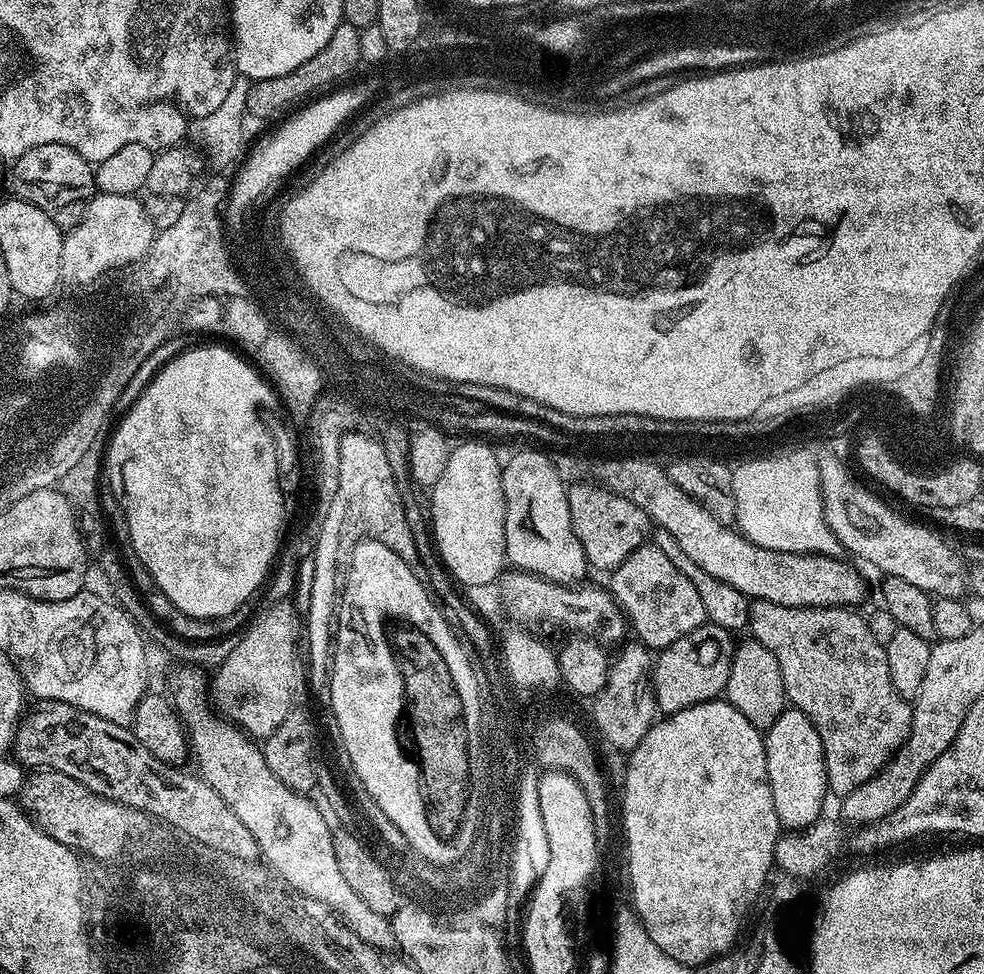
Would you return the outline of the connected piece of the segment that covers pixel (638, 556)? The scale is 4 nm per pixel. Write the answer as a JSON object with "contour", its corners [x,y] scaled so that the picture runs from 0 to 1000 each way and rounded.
{"contour":[[[655,559],[646,565],[620,589],[619,595],[619,607],[634,628],[639,644],[644,645],[649,660],[661,667],[683,662],[718,638],[713,614],[701,593],[666,559]]]}

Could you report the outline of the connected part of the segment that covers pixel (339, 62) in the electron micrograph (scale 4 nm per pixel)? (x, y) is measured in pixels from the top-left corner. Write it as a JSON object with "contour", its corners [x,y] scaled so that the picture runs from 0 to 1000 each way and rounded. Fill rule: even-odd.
{"contour":[[[349,23],[341,28],[335,43],[319,55],[307,68],[295,72],[295,76],[287,76],[283,80],[266,80],[255,83],[257,87],[256,97],[252,100],[253,111],[256,111],[260,118],[275,119],[282,118],[286,122],[300,115],[306,108],[311,108],[315,103],[326,97],[334,95],[347,84],[353,83],[358,73],[362,69],[367,69],[368,63],[366,52],[368,43],[366,42],[366,30],[359,25]]]}

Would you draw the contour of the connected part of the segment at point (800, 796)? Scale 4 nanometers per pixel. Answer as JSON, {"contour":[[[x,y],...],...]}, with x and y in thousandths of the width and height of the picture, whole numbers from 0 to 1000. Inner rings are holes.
{"contour":[[[798,726],[791,741],[787,741],[787,745],[779,747],[776,756],[776,769],[778,770],[780,802],[787,819],[787,832],[791,836],[794,847],[802,852],[817,850],[821,846],[827,845],[835,838],[833,829],[837,825],[837,816],[842,816],[843,810],[837,785],[835,758],[831,758],[831,749],[827,749],[823,737],[819,737],[819,733],[815,733],[807,726]]]}

